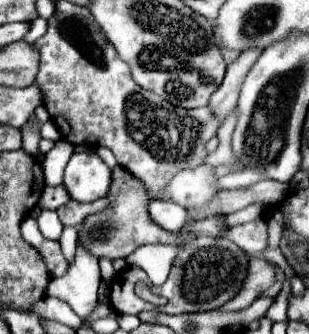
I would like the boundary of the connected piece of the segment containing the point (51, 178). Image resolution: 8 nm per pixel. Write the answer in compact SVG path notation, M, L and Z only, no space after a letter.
M57 141L55 147L45 155L43 171L45 171L47 185L51 185L51 187L61 185L63 169L65 169L71 155L73 155L73 147L69 143L63 143L63 141Z

